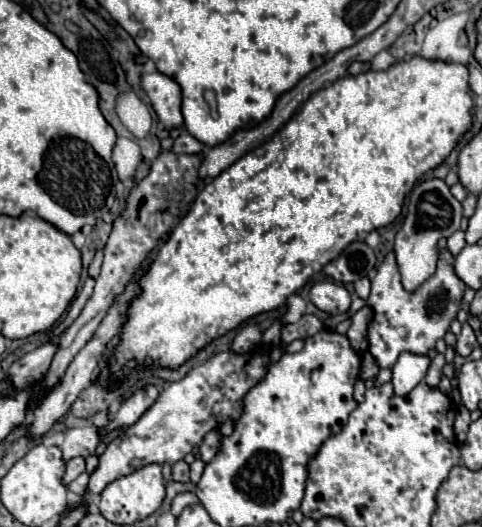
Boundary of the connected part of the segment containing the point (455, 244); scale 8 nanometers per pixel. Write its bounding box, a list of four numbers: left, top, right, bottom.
[448,229,466,255]

